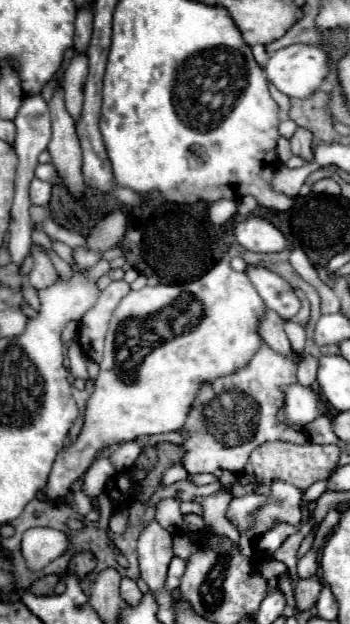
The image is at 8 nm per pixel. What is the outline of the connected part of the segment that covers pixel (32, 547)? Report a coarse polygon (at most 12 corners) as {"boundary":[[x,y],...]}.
{"boundary":[[29,528],[21,554],[29,570],[63,556],[71,538],[61,530]]}

